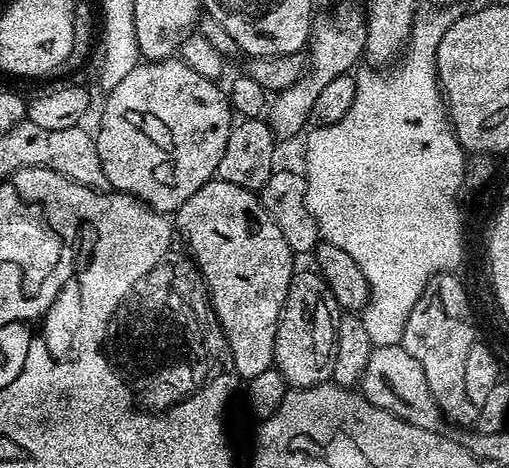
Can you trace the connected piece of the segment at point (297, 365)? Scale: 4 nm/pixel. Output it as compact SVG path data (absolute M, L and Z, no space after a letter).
M315 269L297 270L290 281L284 311L274 337L272 362L292 389L316 387L331 380L336 360L338 308L326 281Z

